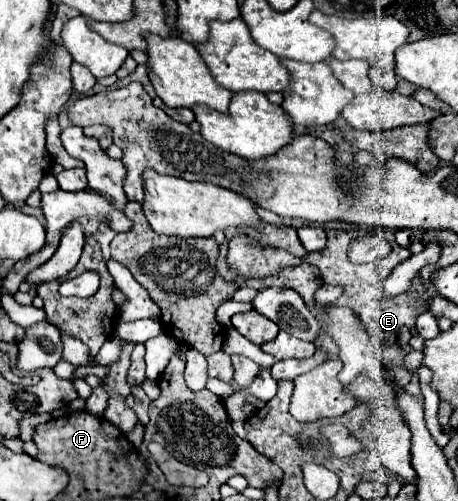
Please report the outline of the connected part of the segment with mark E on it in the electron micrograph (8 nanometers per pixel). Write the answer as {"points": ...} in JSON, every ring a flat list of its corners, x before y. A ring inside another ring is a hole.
{"points":[[326,230,326,236,328,236,328,242,324,246,324,250,320,252,308,252,302,260,306,260,308,264,316,264,320,268,320,276,324,284,340,284,344,286,344,294,334,302,336,306,346,306,346,308,352,308,356,312,356,316,364,322,368,334,370,334,370,340,380,348,380,354,382,354,382,360,386,362,388,368,392,368,394,364,402,366,402,360,404,356,412,350,408,346,408,340,410,340,410,328,414,326,416,322,416,316,420,316,420,312,424,310,416,310,414,304,418,304,410,290,396,296,396,298,386,298,382,288,380,288,380,282,384,278,390,276,390,272,394,270,394,266,398,266,402,260,406,260,410,256,410,252,402,246,398,246,392,236,390,236,390,254,380,258,380,260,374,260,374,262,368,262,368,264,352,264,346,256,346,250,348,250,348,244,352,240,352,232,344,232,344,230],[332,234,338,234,338,240,334,240]]}

